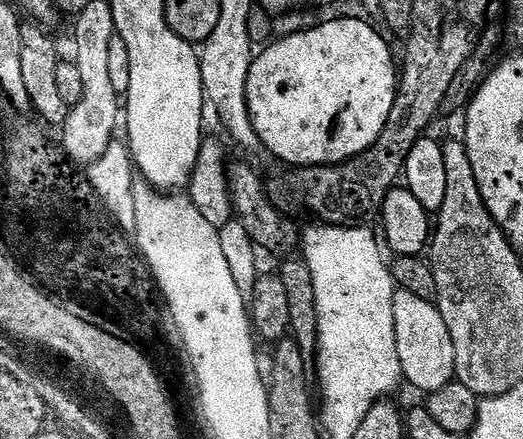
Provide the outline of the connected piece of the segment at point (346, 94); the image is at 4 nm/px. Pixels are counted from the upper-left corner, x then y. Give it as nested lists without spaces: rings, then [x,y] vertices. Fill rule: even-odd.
[[[361,17],[337,18],[336,20],[322,20],[314,29],[293,31],[288,35],[278,36],[272,43],[266,44],[254,56],[247,77],[247,103],[251,111],[251,119],[255,123],[255,131],[259,135],[262,146],[270,149],[281,161],[286,161],[289,167],[308,167],[310,165],[339,165],[352,161],[363,151],[367,151],[379,139],[387,119],[391,115],[391,107],[397,98],[399,84],[399,65],[393,62],[393,53],[389,45],[365,22]]]

